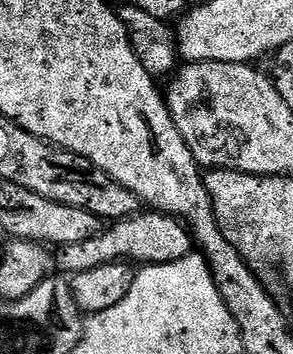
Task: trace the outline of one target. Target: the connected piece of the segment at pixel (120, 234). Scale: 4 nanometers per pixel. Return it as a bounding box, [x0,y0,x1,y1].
[55,211,194,275]

